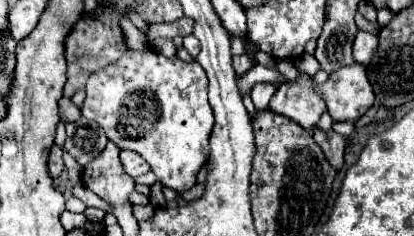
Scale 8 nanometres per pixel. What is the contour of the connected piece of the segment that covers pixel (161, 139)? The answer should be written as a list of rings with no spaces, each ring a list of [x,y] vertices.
[[[129,48],[115,64],[109,64],[107,68],[101,68],[89,76],[85,86],[87,98],[81,104],[81,114],[87,120],[97,122],[99,128],[105,130],[107,138],[117,144],[117,148],[135,150],[141,154],[163,186],[173,188],[175,192],[183,192],[195,186],[195,176],[209,156],[209,134],[215,118],[207,100],[207,86],[207,74],[197,60],[183,62],[177,56],[161,56],[153,48]]]

